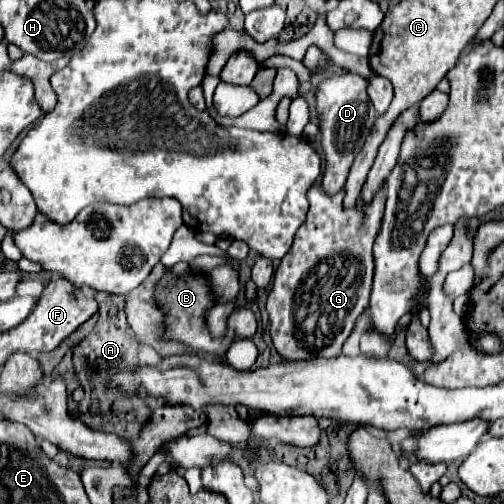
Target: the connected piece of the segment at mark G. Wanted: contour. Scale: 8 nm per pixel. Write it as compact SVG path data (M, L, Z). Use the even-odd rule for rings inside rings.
M314 185L308 191L308 217L298 227L294 235L294 243L290 251L282 257L278 271L274 275L272 291L268 295L266 309L270 313L270 335L274 341L276 351L284 359L310 359L310 357L334 357L340 355L342 343L352 333L356 317L368 307L372 275L374 275L374 259L372 259L372 245L376 233L380 229L384 201L386 195L378 193L368 209L358 199L354 209L342 207L342 191L334 197L328 197L320 185Z

